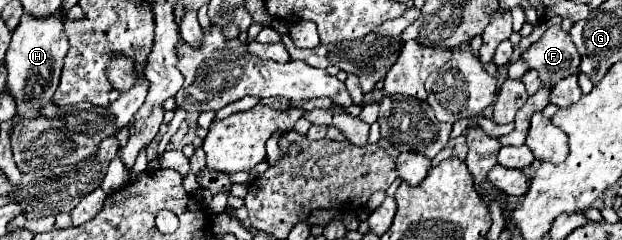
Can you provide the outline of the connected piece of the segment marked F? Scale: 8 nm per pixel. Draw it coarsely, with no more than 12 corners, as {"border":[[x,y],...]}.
{"border":[[554,25],[520,55],[554,85],[578,71],[570,35]]}

